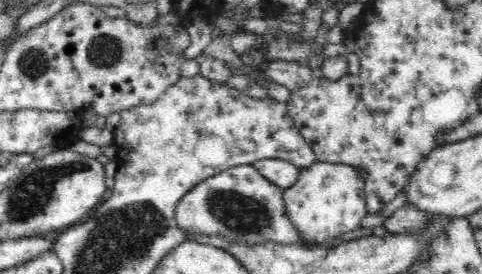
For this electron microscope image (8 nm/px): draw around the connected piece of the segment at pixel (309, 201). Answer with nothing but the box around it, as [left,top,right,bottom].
[283,161,368,244]

